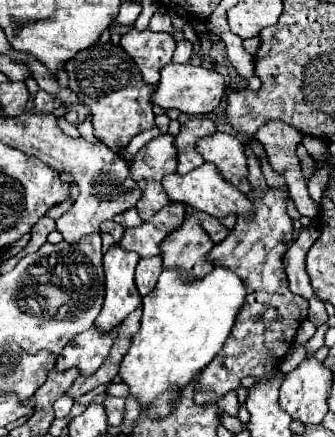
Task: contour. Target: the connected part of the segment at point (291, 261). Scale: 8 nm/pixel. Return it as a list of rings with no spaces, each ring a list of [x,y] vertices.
[[[315,223],[307,225],[305,227],[305,239],[295,241],[285,255],[285,269],[287,269],[291,291],[305,297],[305,299],[315,297],[315,291],[309,283],[309,275],[305,271],[305,255],[307,255],[307,249],[311,249],[311,245],[315,243],[317,237],[319,237],[317,225]]]

